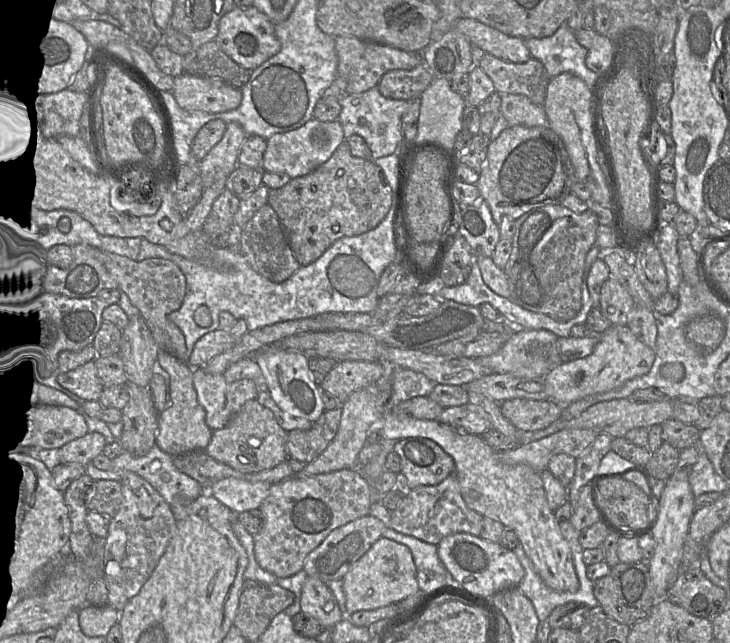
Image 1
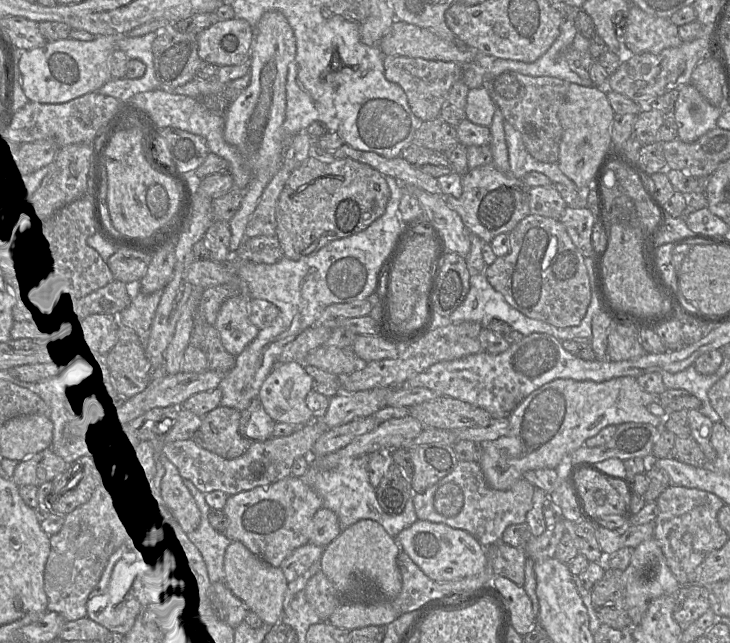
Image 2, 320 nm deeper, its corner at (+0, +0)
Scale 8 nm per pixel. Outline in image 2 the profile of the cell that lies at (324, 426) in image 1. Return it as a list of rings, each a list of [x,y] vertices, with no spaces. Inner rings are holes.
[[[257,398],[241,412],[239,433],[251,442],[264,442],[272,437],[274,424]]]

